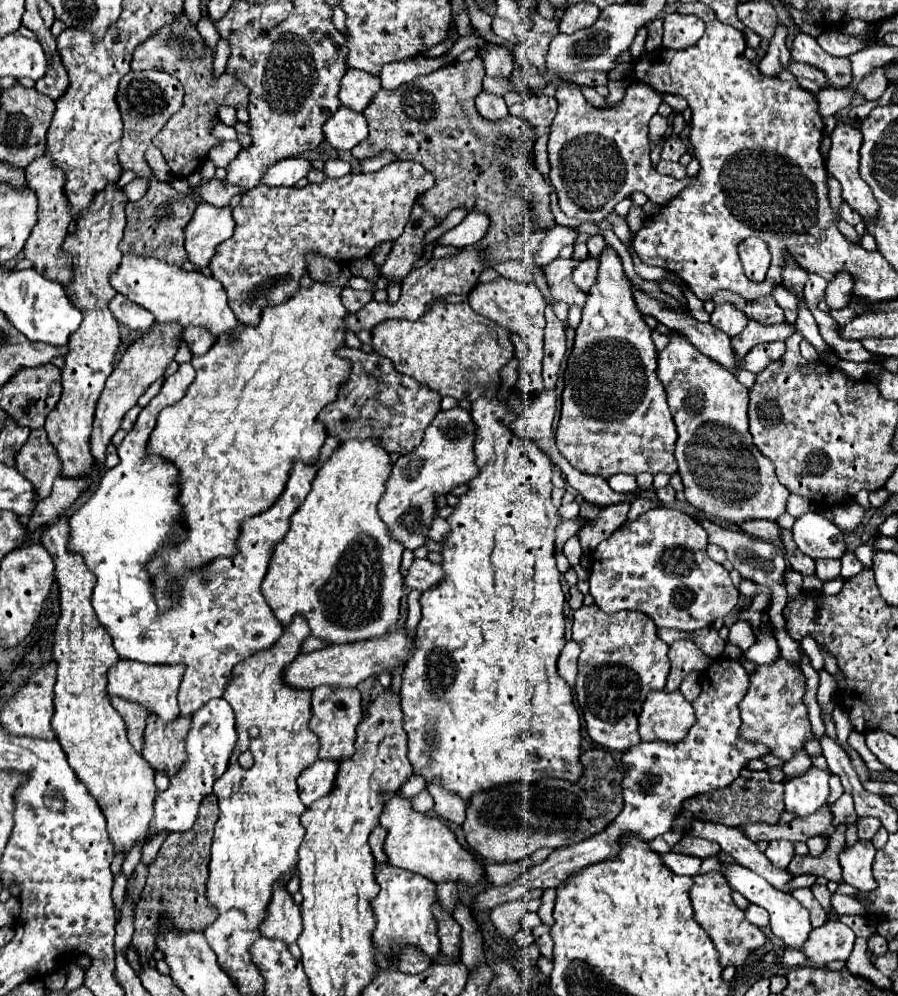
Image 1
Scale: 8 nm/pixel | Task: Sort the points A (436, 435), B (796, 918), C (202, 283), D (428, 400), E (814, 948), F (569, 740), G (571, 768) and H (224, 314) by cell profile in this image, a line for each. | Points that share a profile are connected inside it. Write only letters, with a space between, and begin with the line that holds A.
A
B
C H
D
E
F G

